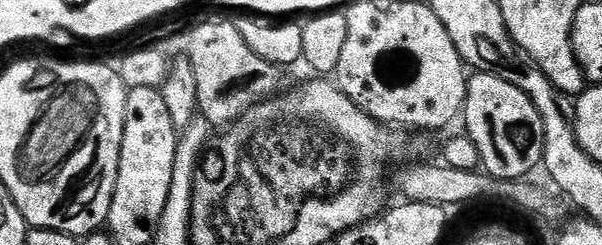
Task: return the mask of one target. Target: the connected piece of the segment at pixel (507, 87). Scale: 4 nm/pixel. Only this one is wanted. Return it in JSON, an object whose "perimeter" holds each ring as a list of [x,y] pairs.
{"perimeter":[[[479,71],[469,76],[466,85],[466,106],[464,120],[466,119],[465,134],[480,149],[481,166],[487,175],[496,179],[521,180],[533,166],[542,162],[544,149],[544,121],[536,109],[536,105],[524,93],[524,89],[516,89],[512,81],[504,81],[504,77],[496,77],[492,73]]]}

